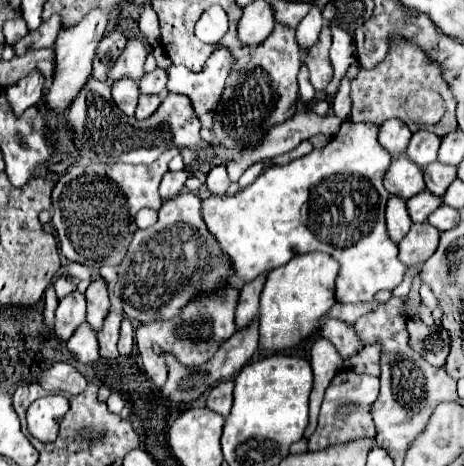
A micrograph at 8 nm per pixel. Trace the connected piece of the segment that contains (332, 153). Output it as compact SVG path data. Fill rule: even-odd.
M344 121L340 131L330 139L328 145L324 145L322 149L314 149L310 155L294 159L286 165L270 165L264 169L264 173L246 189L238 191L236 195L210 195L208 199L202 201L202 217L208 223L208 229L214 233L214 237L220 241L220 247L224 249L224 253L228 253L228 257L232 257L232 267L236 269L236 277L240 281L250 281L254 277L258 277L264 271L270 271L274 267L284 265L286 261L290 261L294 255L302 255L302 253L310 253L310 251L322 251L332 255L338 263L340 263L340 273L338 273L338 281L336 281L336 301L340 303L358 303L358 301L372 301L376 297L376 293L380 291L394 291L406 273L406 265L400 263L398 259L398 245L390 239L388 229L386 229L386 221L384 221L384 209L386 209L386 201L390 197L390 193L384 189L382 179L384 173L390 165L392 157L388 151L384 151L384 147L378 143L378 125L368 125L368 123L354 123L354 121ZM342 197L350 197L352 199L352 207L348 211L354 211L354 217L342 217Z

